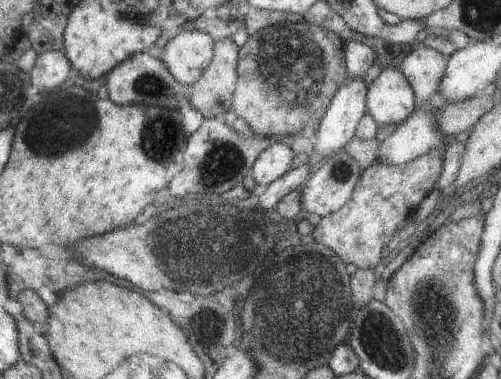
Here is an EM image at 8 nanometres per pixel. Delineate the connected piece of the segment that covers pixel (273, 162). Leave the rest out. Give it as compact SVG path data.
M275 143L255 159L250 176L253 176L256 184L270 185L291 168L293 157L289 143Z

